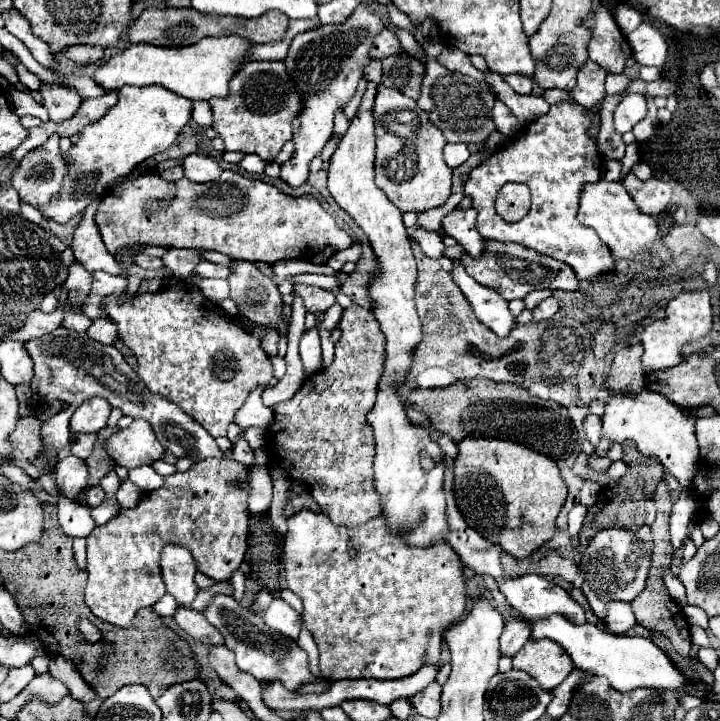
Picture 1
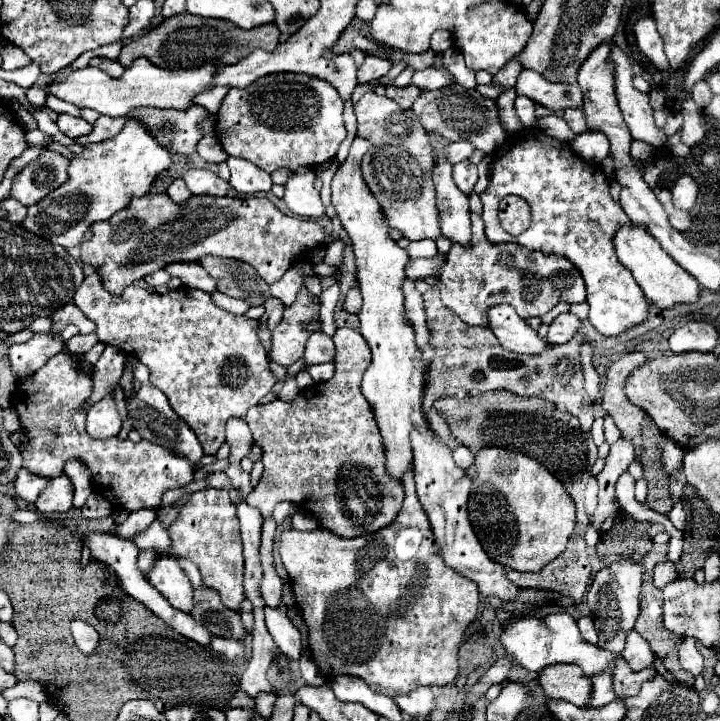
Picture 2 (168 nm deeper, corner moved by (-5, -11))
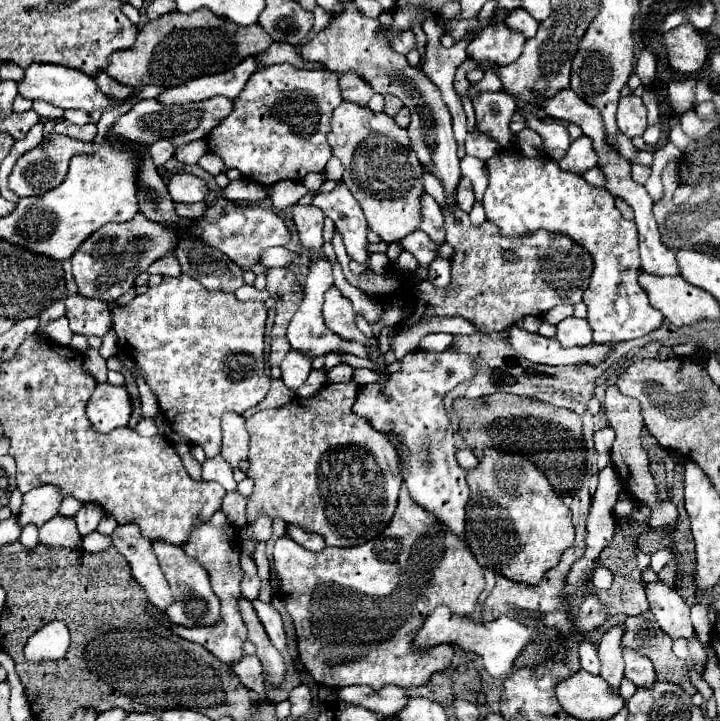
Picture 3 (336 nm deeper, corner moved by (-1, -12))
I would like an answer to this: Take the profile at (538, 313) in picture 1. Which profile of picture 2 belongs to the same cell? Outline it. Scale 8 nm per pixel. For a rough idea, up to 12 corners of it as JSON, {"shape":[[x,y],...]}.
{"shape":[[563,313],[549,325],[551,343],[567,343],[579,333],[583,321]]}

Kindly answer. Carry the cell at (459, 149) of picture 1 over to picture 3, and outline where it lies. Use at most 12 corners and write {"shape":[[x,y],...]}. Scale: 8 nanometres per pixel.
{"shape":[[461,178],[455,198],[461,210],[469,212],[475,194],[469,178]]}

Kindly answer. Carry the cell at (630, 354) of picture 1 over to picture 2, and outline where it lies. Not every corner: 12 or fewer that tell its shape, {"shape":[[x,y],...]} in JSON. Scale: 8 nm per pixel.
{"shape":[[627,353],[607,369],[603,409],[641,461],[645,411],[629,403],[623,383],[645,363]]}

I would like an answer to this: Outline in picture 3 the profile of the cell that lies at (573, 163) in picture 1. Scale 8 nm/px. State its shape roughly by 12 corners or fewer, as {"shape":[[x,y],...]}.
{"shape":[[553,158],[485,166],[501,236],[569,236],[593,258],[595,344],[661,326],[637,282],[637,226]]}

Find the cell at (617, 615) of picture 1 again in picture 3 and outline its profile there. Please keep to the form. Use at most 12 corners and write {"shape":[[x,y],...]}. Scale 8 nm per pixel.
{"shape":[[623,650],[625,678],[635,686],[655,682],[653,662]]}

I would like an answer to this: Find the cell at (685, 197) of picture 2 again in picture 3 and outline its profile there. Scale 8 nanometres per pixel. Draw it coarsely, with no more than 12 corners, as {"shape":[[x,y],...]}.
{"shape":[[679,184],[673,202],[683,204],[693,194],[691,184]]}

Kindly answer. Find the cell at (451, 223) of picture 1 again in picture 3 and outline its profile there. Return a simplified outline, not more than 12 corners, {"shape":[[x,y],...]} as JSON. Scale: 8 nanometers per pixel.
{"shape":[[355,4],[299,54],[357,70],[411,110],[409,140],[455,210],[459,156],[441,90]]}

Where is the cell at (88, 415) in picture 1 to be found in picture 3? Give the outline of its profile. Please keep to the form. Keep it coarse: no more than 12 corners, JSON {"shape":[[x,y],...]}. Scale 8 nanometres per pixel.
{"shape":[[99,384],[87,404],[97,432],[127,426],[125,386]]}

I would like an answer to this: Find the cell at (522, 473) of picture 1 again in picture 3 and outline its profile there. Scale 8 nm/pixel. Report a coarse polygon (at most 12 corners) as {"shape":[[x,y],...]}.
{"shape":[[525,458],[467,470],[477,562],[537,584],[573,544],[571,510]]}

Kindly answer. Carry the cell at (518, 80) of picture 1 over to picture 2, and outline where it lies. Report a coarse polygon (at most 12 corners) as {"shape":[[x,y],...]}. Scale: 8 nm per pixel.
{"shape":[[517,95],[515,113],[525,129],[537,127],[535,103]]}

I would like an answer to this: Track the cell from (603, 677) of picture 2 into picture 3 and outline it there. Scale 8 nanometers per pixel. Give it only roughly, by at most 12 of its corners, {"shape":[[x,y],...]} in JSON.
{"shape":[[623,624],[611,626],[597,646],[601,676],[623,680]]}

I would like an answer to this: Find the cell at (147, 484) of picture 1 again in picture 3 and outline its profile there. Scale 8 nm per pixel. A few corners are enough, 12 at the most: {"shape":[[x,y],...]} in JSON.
{"shape":[[219,454],[203,462],[203,480],[235,490],[231,466]]}

